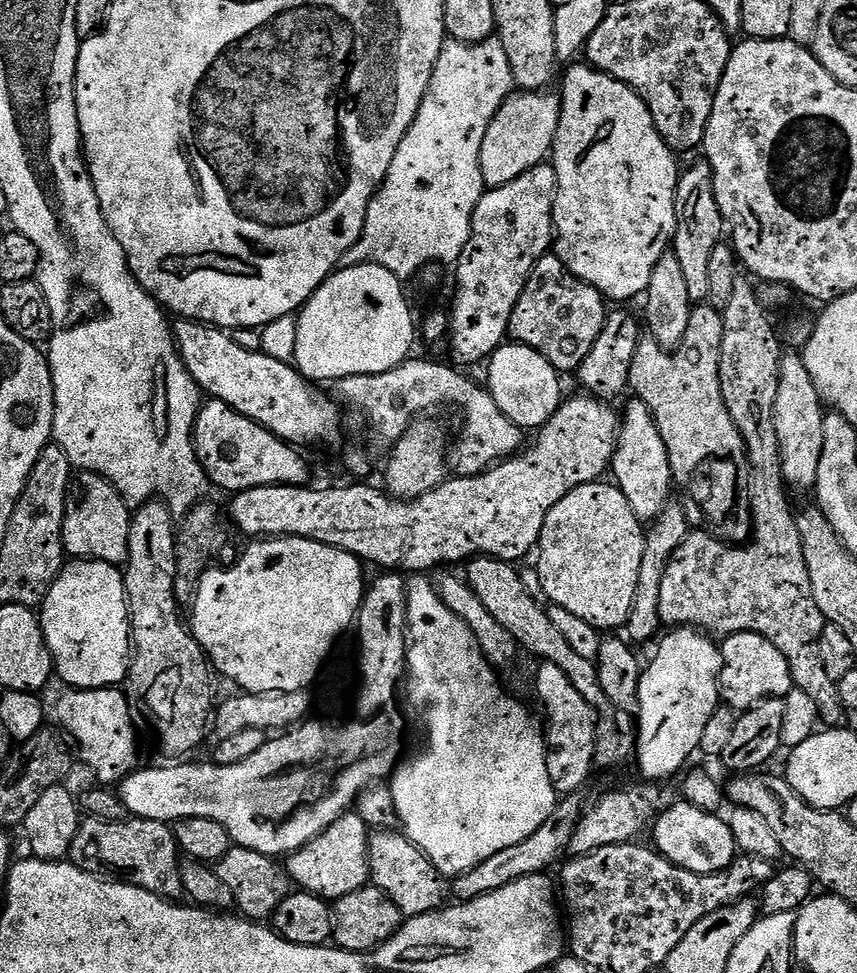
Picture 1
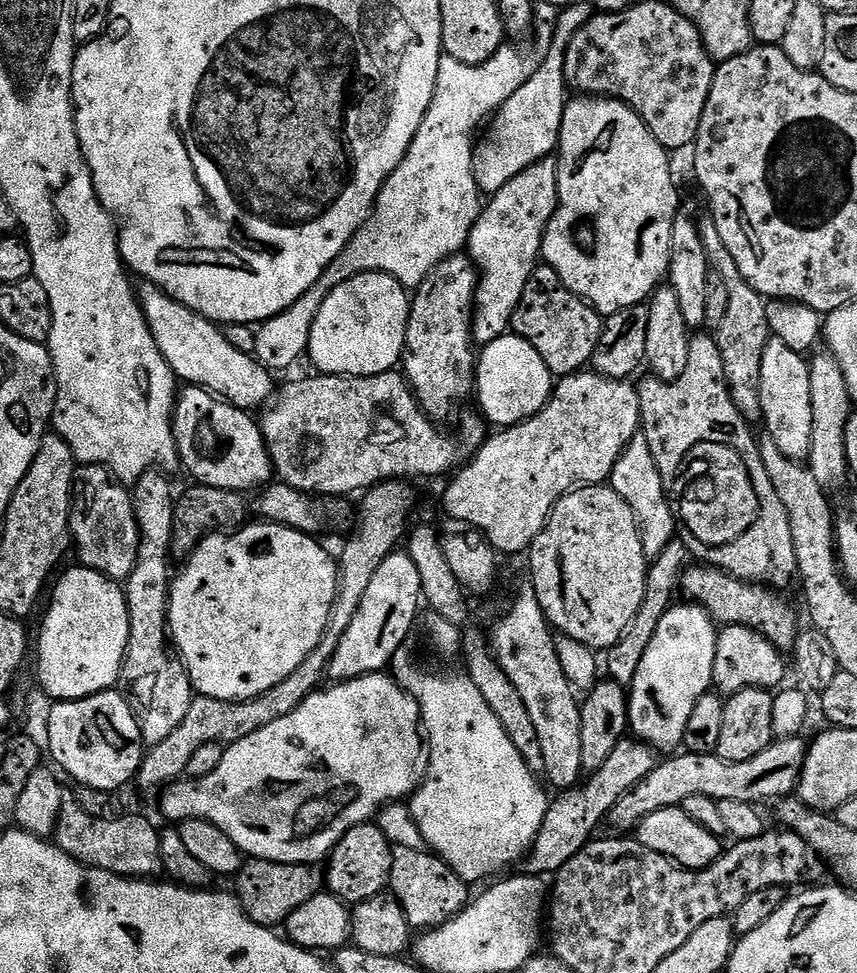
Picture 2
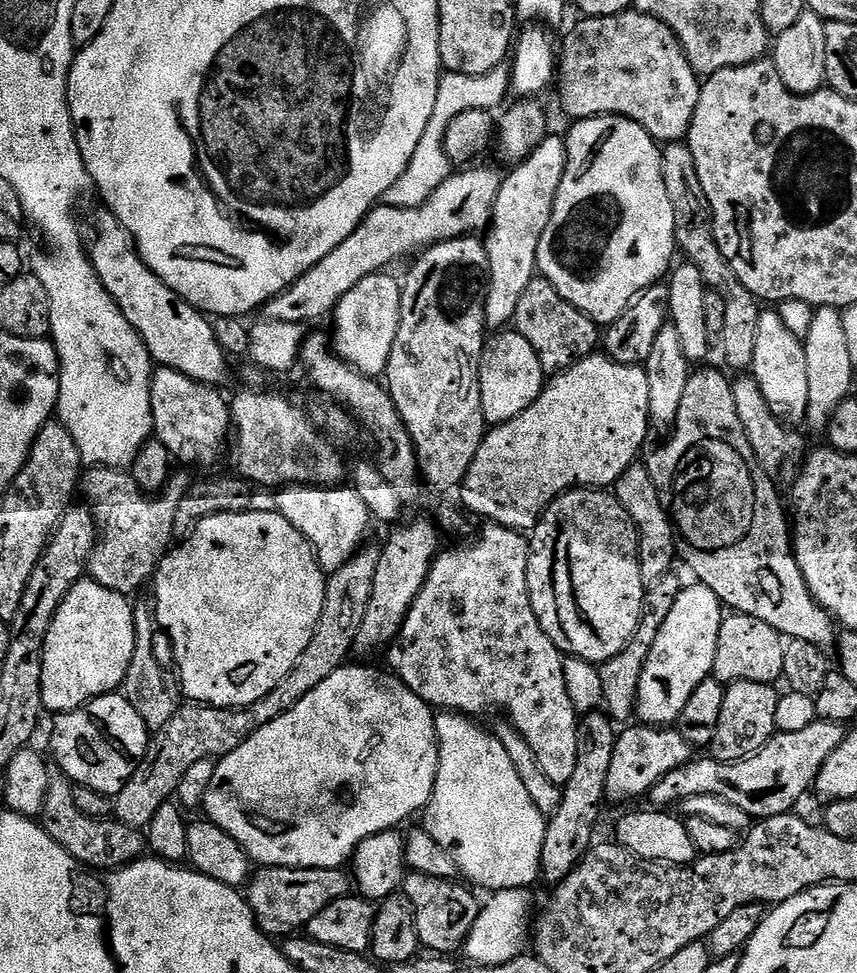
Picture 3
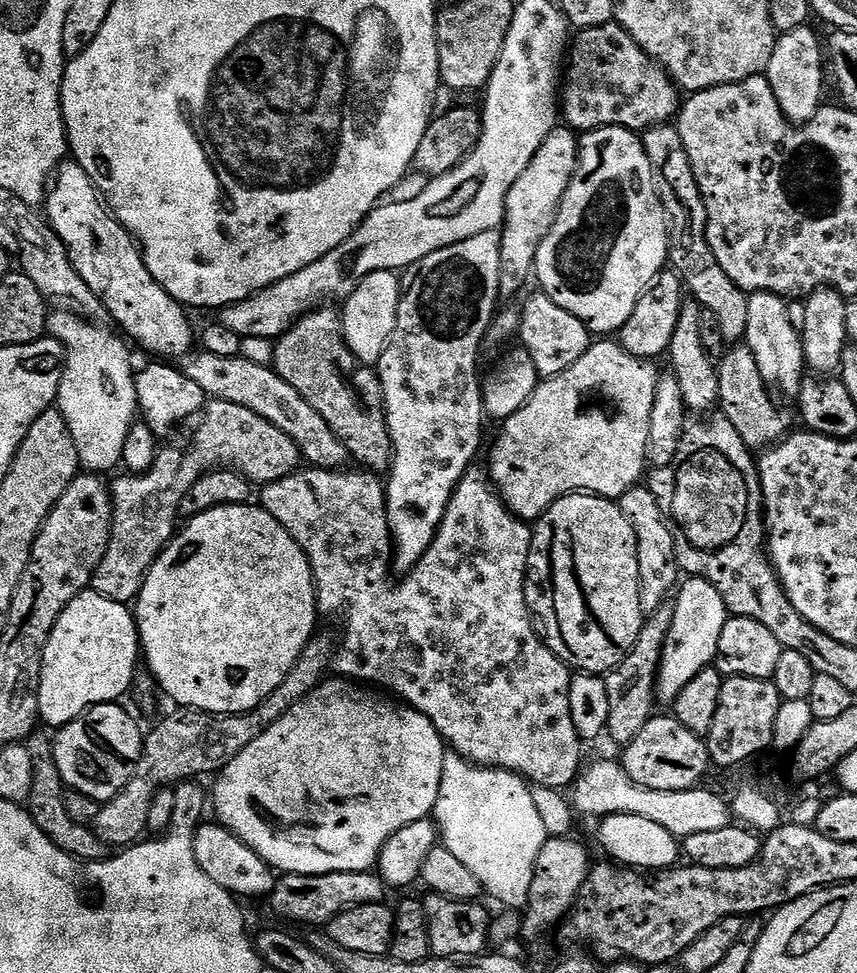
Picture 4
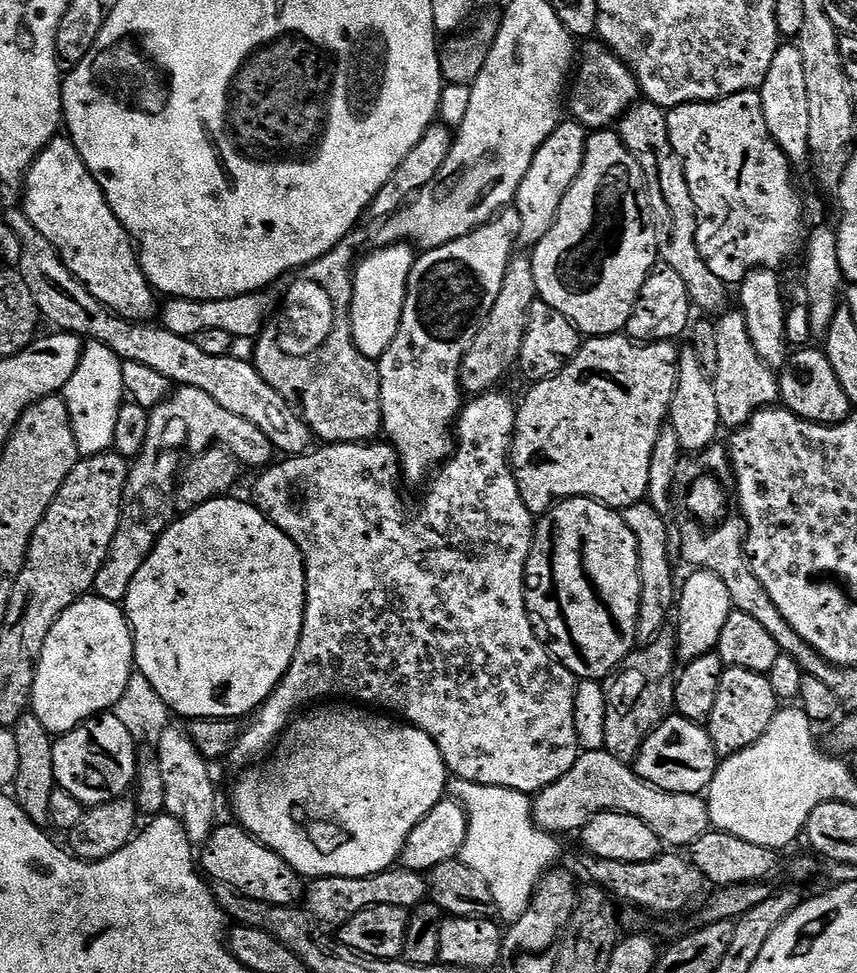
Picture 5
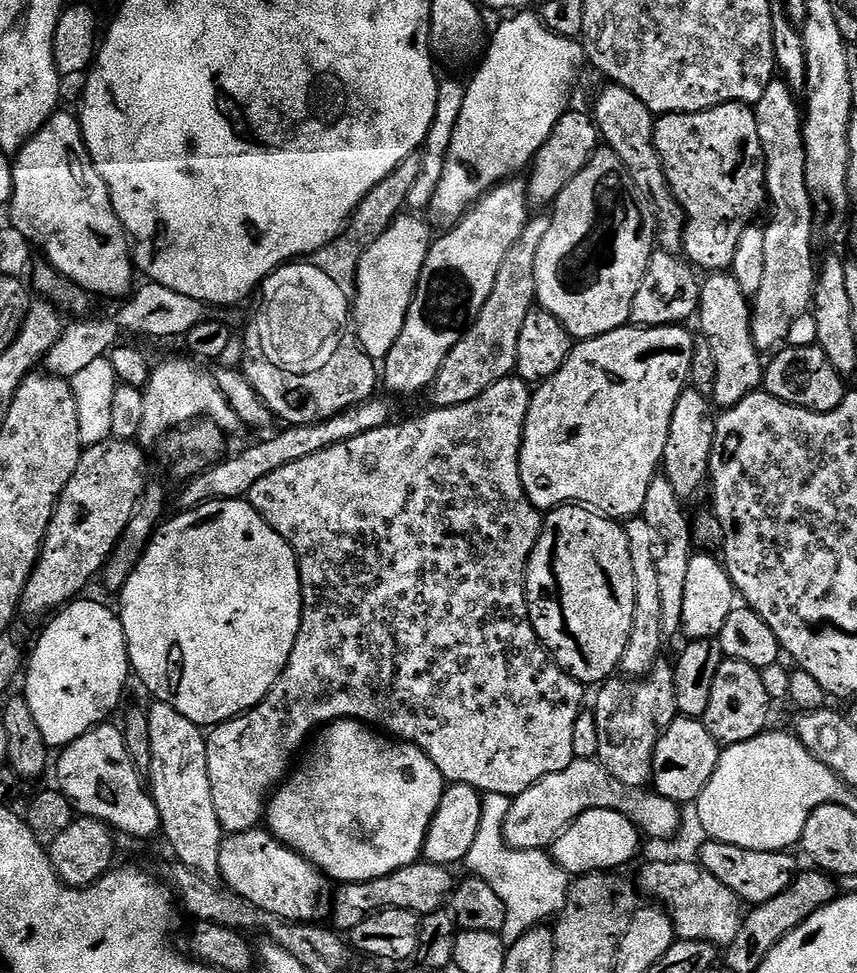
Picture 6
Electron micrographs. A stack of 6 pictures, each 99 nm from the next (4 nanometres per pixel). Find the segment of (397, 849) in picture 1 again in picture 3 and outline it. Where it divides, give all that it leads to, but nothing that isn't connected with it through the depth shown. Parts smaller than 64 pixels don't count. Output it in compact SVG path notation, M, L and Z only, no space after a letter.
M409 871L404 877L402 891L414 905L414 918L418 922L418 938L421 945L425 949L428 948L429 953L452 954L455 953L455 948L456 951L463 949L464 941L467 940L482 907L481 901L476 901L477 893L471 887L456 880L430 878L430 874Z

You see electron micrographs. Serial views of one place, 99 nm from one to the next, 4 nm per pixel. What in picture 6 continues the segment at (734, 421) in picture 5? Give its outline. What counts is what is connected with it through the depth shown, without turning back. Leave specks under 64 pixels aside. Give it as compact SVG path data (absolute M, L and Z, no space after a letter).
M731 271L713 272L703 277L700 285L699 320L699 335L710 342L710 351L714 353L714 362L718 365L718 378L714 378L714 390L710 399L713 405L720 410L738 406L738 402L742 402L742 398L746 398L763 385L766 364L752 337L752 305L750 297L744 293L742 286L738 286L738 278L734 278Z

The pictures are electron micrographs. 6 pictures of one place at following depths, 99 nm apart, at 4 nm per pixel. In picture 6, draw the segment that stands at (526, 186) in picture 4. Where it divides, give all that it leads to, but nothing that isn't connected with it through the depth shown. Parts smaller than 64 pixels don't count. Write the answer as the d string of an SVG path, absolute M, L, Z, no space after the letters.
M569 110L550 130L550 138L542 142L538 154L532 157L530 171L527 173L528 198L533 205L551 205L574 182L578 174L582 174L584 167L592 160L592 156L601 147L602 137L596 128L596 121L584 112Z

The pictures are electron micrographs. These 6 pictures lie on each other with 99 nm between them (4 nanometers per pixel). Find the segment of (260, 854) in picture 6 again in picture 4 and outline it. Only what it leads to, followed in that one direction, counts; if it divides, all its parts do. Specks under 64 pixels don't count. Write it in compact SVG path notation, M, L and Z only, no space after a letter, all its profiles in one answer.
M201 823L195 836L192 837L194 858L198 858L198 866L202 866L203 872L209 878L214 878L214 882L218 882L218 886L222 886L222 890L232 893L237 898L245 898L244 896L271 897L278 879L274 869L257 852L250 850L250 846L246 846L246 842L242 842L242 838L235 836L223 824L208 823Z

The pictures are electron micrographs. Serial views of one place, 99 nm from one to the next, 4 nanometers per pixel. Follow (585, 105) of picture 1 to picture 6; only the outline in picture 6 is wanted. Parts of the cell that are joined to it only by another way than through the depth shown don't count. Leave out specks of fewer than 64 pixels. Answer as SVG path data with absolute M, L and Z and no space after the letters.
M607 150L595 152L591 162L582 170L582 174L578 174L574 178L574 182L570 182L570 186L566 186L566 190L562 190L562 194L554 201L556 213L553 214L552 220L550 216L547 221L544 237L538 246L538 258L534 262L534 282L536 283L536 299L539 307L545 308L550 314L554 314L554 318L558 318L558 322L562 322L564 329L577 341L589 340L595 336L606 334L615 328L623 328L631 321L632 303L638 294L638 286L642 286L642 278L646 274L652 253L657 247L654 224L649 213L642 210L641 197L635 194L624 196L624 184L626 188L626 169L624 163L618 158L618 154Z

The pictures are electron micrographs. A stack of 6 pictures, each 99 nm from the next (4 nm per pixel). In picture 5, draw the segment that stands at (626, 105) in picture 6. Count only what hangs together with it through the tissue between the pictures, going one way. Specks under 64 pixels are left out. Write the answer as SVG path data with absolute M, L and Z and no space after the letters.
M637 102L620 117L618 131L626 150L634 154L638 166L642 166L644 175L644 191L656 204L660 204L660 220L658 216L658 256L663 263L670 266L677 274L682 274L682 282L686 282L686 290L690 294L693 305L700 308L701 313L720 314L729 307L729 285L716 277L710 266L702 258L696 245L696 207L694 198L690 198L690 186L686 182L686 170L670 142L668 129L668 112L656 104Z

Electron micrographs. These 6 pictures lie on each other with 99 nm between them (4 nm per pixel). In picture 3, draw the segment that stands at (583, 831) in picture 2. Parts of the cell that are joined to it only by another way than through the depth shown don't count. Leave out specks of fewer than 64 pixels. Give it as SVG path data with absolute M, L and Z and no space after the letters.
M635 726L619 733L614 746L614 759L610 761L610 774L606 782L606 796L609 801L620 804L631 796L643 797L670 770L686 766L693 759L692 745L672 726Z

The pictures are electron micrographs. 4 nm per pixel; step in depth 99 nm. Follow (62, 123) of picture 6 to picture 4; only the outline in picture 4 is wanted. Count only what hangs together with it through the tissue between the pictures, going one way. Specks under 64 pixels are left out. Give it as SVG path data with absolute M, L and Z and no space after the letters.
M66 162L57 169L54 183L46 193L46 221L58 239L66 246L73 268L81 276L83 282L105 304L111 323L130 340L137 340L148 352L156 353L157 357L168 358L174 354L176 358L187 356L194 348L194 328L188 321L189 313L185 305L174 299L164 287L150 274L144 261L144 254L140 245L132 239L120 221L112 215L104 202L104 197L96 189L96 183L82 170L82 166L75 162Z

